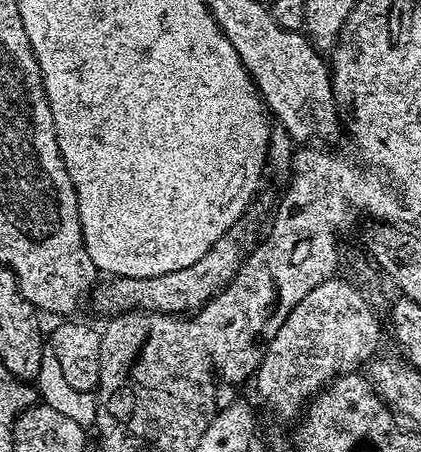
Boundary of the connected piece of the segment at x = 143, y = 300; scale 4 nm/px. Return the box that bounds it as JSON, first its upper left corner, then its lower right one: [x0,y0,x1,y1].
[90,193,274,316]

